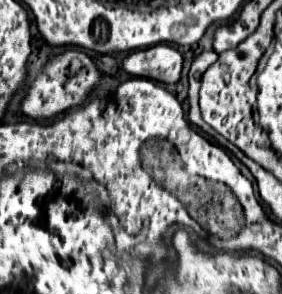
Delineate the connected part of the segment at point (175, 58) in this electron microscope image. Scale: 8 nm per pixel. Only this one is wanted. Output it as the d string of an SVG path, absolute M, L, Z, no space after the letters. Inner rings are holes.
M156 44L152 48L132 52L124 60L124 70L132 76L176 84L182 76L182 62L182 54L176 48L168 44Z

